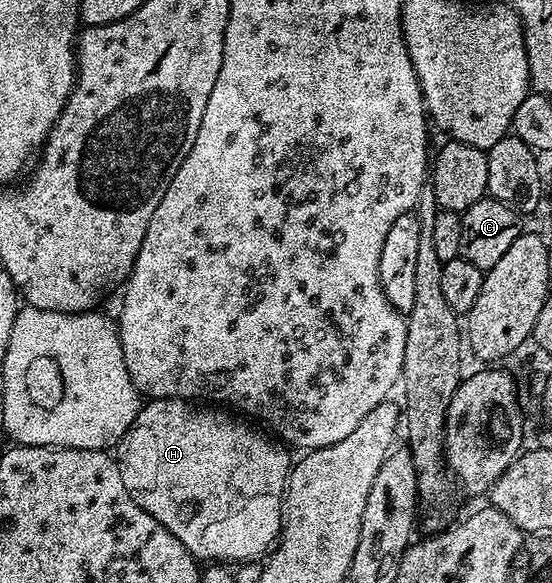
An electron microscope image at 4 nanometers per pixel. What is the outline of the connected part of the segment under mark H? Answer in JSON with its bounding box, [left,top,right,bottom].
[115,399,291,565]

